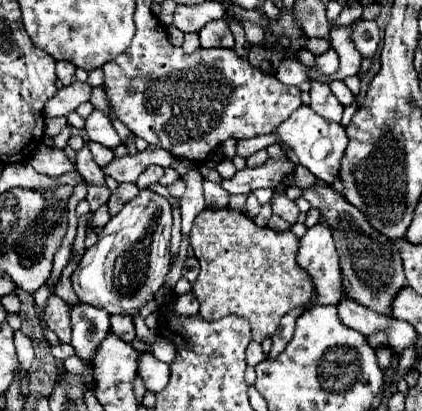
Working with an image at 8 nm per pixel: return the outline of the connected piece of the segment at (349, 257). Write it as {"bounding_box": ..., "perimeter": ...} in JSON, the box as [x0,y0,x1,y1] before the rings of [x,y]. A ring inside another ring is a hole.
{"bounding_box":[304,184,406,316],"perimeter":[[[316,184],[312,188],[306,188],[304,198],[310,202],[312,208],[318,208],[322,212],[322,218],[326,218],[328,224],[334,228],[334,244],[340,254],[344,286],[346,292],[350,292],[350,298],[388,316],[386,308],[390,308],[394,292],[406,286],[406,276],[402,270],[402,258],[398,248],[394,248],[394,244],[390,244],[390,240],[386,240],[384,234],[376,232],[368,224],[364,214],[332,186]]]}

